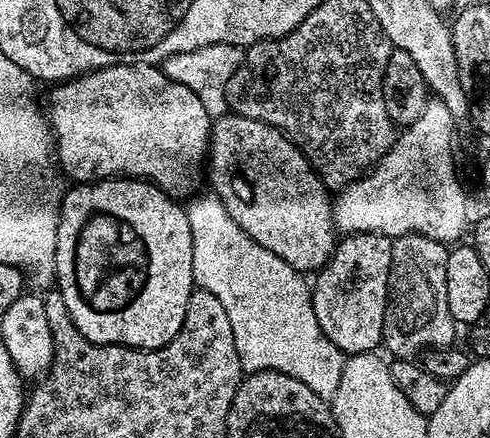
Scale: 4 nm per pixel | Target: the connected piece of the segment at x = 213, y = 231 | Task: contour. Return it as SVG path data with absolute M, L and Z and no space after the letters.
M197 193L186 202L192 237L192 276L199 289L214 292L222 300L245 371L282 372L302 380L319 398L332 400L338 392L346 355L330 344L322 328L318 328L312 292L309 283L304 283L305 275L286 260L274 256L270 248L262 248L226 212L219 196L207 193Z

